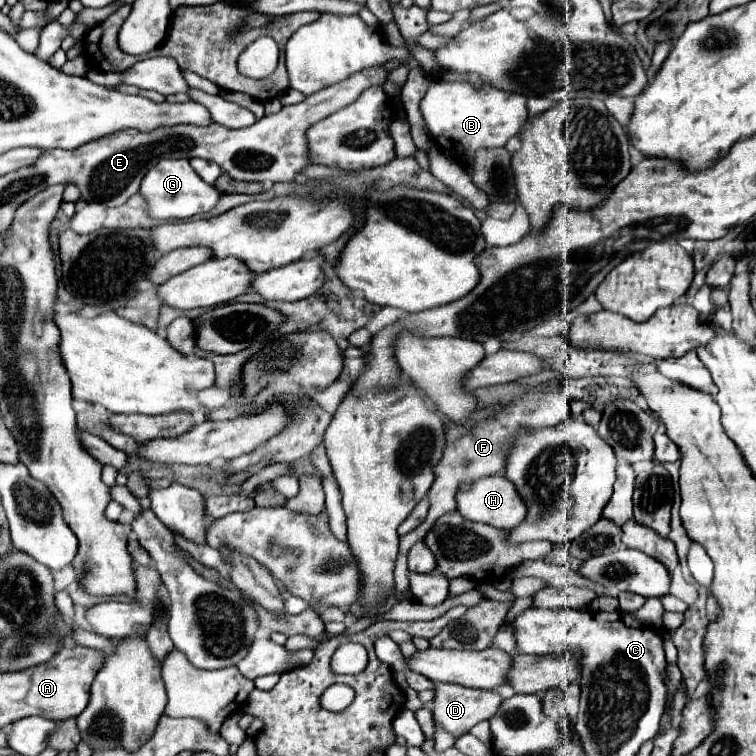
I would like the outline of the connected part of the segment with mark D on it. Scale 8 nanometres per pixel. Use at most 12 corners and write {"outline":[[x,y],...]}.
{"outline":[[436,683],[432,715],[452,737],[490,719],[496,691]]}

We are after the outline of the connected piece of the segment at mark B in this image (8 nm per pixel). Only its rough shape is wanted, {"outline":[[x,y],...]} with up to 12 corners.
{"outline":[[432,81],[420,111],[468,163],[528,119],[524,95]]}

